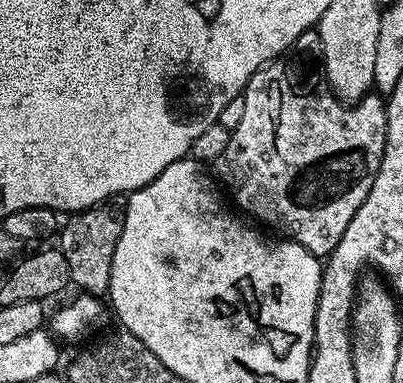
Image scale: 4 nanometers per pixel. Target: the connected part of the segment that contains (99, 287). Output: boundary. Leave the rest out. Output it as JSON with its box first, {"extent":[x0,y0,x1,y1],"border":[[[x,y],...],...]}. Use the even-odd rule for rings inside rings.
{"extent":[57,197,127,296],"border":[[[122,197],[105,198],[96,206],[88,206],[86,210],[76,210],[71,218],[62,223],[58,231],[57,248],[69,263],[71,286],[92,296],[103,296],[111,289],[111,273],[113,272],[113,252],[117,252],[117,240],[121,240],[121,232],[125,228],[127,203]]]}

